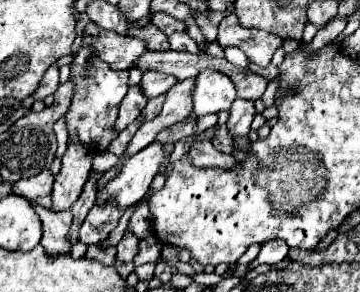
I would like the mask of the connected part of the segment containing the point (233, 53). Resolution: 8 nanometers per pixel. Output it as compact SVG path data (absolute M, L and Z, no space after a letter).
M225 48L225 58L227 58L231 64L239 66L239 68L245 68L245 66L249 64L245 52L243 52L243 50L237 50L237 48Z

